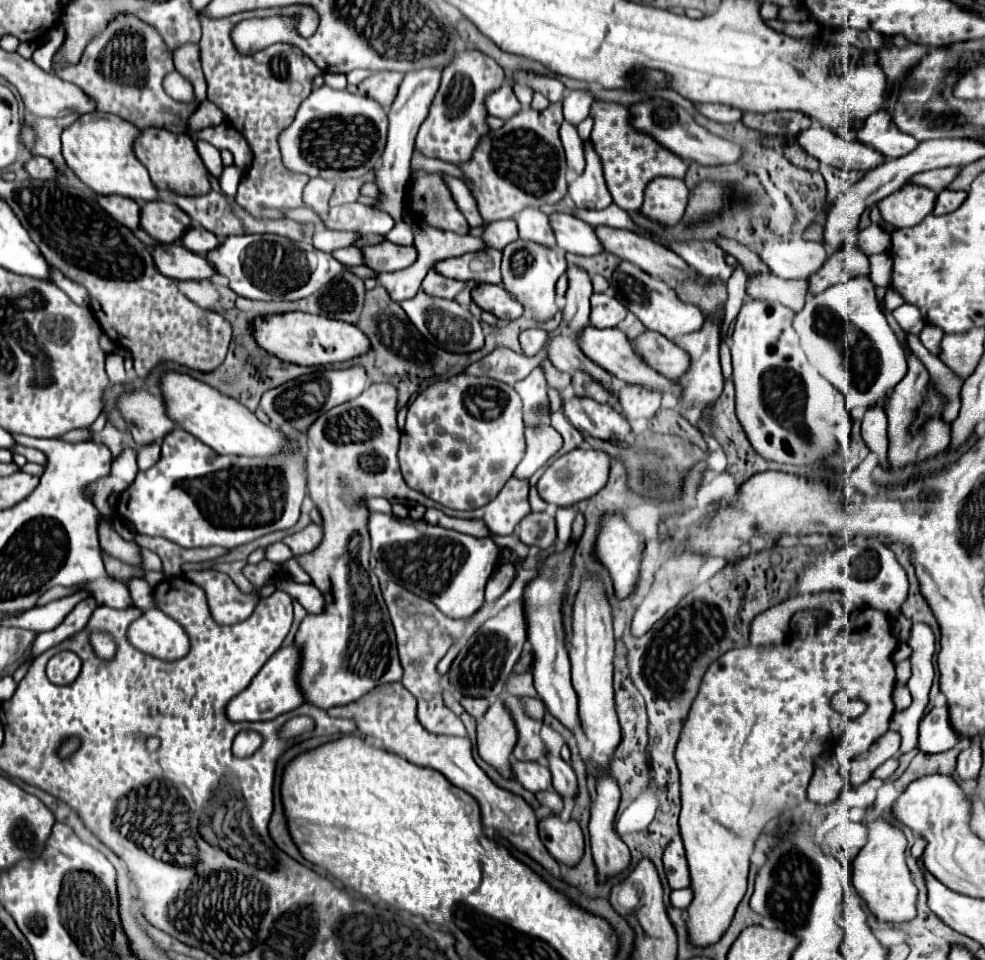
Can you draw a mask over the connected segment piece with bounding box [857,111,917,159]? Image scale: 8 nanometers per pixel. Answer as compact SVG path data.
M879 111L871 115L865 121L865 125L859 129L857 139L889 159L903 157L917 147L914 137L903 133L891 123L891 115L887 111Z

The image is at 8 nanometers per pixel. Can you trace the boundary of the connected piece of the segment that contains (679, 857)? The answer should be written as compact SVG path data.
M673 839L665 853L663 853L663 867L665 875L669 881L671 889L685 889L689 887L689 871L687 871L687 861L685 861L685 849L681 839Z

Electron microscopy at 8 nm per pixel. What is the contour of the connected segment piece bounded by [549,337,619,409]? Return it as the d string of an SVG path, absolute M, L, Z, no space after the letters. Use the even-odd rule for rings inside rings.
M555 337L555 339L551 339L549 341L549 361L559 371L577 371L579 369L579 371L589 373L611 395L609 405L613 409L619 409L619 405L617 405L617 391L615 391L611 375L605 369L601 369L599 365L595 365L591 359L587 359L583 355L583 351L577 347L573 337Z

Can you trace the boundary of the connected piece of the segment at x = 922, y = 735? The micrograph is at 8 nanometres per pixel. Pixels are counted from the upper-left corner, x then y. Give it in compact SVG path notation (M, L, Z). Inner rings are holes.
M935 707L921 719L917 741L917 749L921 753L943 753L957 743L959 739L955 739L955 735L951 735L951 727L947 727L947 707Z

